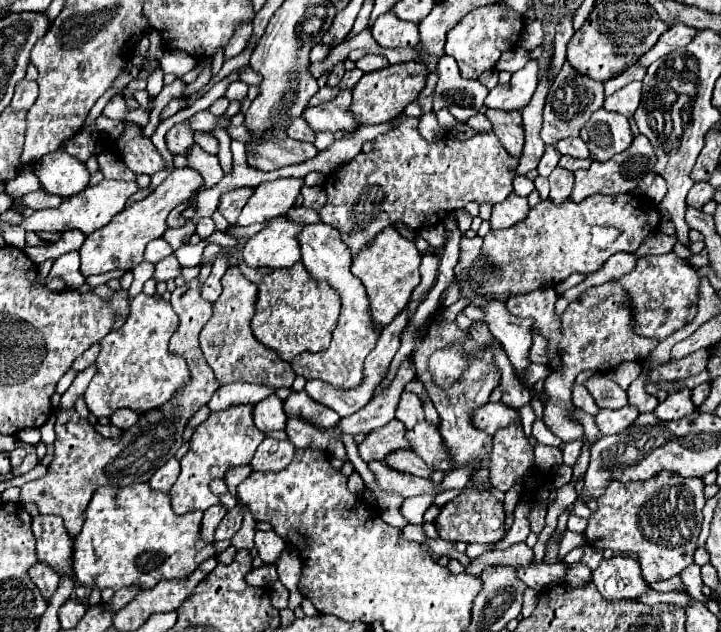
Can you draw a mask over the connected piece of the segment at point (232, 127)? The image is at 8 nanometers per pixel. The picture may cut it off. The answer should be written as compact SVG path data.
M238 113L230 118L230 124L226 129L232 139L248 144L252 142L252 136L245 126L245 117L242 113Z

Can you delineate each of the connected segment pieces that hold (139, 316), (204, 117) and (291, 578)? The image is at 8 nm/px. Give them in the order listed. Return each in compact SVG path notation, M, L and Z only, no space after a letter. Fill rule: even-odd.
M144 292L132 300L132 310L124 326L100 340L96 374L84 394L84 402L96 418L112 416L118 408L148 412L162 406L162 402L168 402L168 398L190 382L186 358L168 350L168 340L176 328L178 316L168 302L156 302Z
M204 110L204 112L194 114L194 118L190 120L192 130L200 130L200 132L210 132L216 124L222 124L226 128L228 126L228 118L218 118L218 116L210 114L208 110Z
M290 546L284 548L284 554L280 554L278 562L276 562L276 568L278 568L278 578L280 582L290 590L290 602L288 602L288 608L296 608L300 606L302 602L302 594L298 590L298 582L300 582L300 574L302 574L302 560L300 560L300 554L292 552Z

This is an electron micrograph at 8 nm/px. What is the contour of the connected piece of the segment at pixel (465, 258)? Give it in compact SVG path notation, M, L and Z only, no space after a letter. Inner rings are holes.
M476 236L476 238L472 238L472 240L462 238L462 242L460 242L460 262L456 264L456 276L466 274L468 266L478 258L478 254L480 254L480 246L482 246L482 240L484 240L482 236Z

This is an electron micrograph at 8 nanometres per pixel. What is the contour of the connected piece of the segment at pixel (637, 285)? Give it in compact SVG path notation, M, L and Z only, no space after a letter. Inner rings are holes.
M674 252L662 256L638 258L636 268L630 274L618 278L616 282L620 282L622 288L628 292L628 296L632 298L636 320L634 328L640 336L664 340L684 324L692 322L696 316L698 272Z

